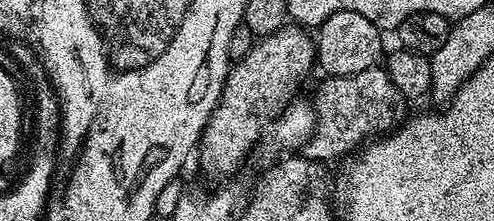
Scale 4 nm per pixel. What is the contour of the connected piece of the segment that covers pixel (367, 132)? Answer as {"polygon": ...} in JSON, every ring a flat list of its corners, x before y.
{"polygon":[[376,67,361,71,361,75,356,77,324,76,322,80,315,89,315,101,313,100,315,132,301,146,302,156,310,161,338,162,364,143,386,135,403,124,405,98,401,91,397,91,397,87,393,87,393,79,389,79,386,68]]}

